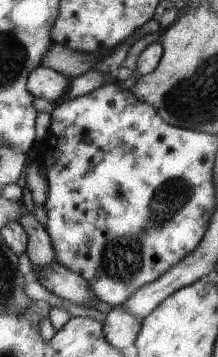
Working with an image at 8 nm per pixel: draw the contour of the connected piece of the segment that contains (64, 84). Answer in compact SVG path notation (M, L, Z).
M39 64L28 74L25 88L34 97L44 98L55 104L65 96L69 82L67 77Z

